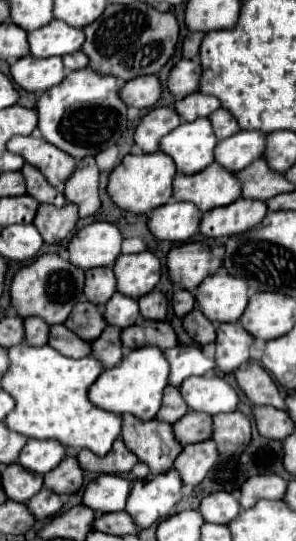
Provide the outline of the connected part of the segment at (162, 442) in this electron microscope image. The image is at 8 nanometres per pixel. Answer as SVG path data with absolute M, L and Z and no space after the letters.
M123 414L125 446L151 468L151 474L163 474L173 468L183 446L173 434L173 426L159 420L139 420L133 414Z

